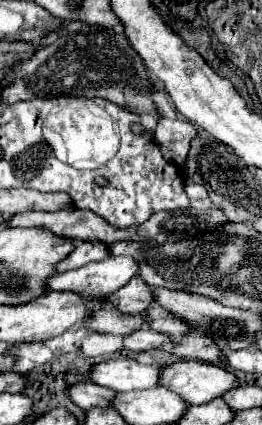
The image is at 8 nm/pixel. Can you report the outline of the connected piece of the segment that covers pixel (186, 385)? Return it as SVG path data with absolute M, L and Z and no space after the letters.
M176 361L160 371L160 385L178 393L188 405L200 405L238 385L236 377L212 363Z

